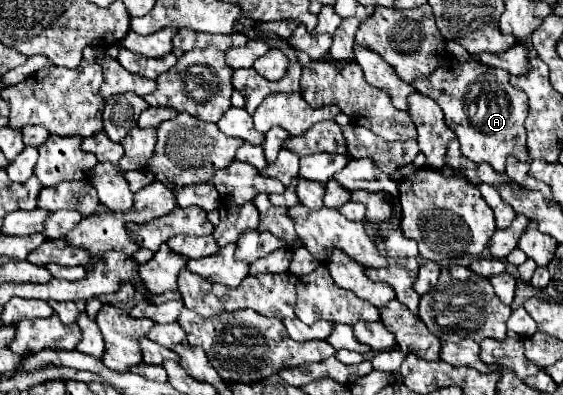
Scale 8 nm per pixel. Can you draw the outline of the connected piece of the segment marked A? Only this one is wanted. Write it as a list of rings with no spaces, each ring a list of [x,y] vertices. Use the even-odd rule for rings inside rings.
[[[450,60],[444,66],[438,66],[430,76],[420,76],[412,82],[414,90],[434,98],[444,116],[446,116],[446,124],[456,132],[458,142],[460,142],[460,150],[462,154],[476,162],[476,164],[490,164],[496,172],[504,172],[504,162],[508,156],[516,156],[518,160],[528,160],[526,158],[526,132],[524,132],[524,120],[526,120],[526,100],[522,100],[522,92],[514,92],[514,88],[510,88],[510,74],[502,72],[500,68],[490,68],[484,66],[480,62],[458,62],[458,60]]]

